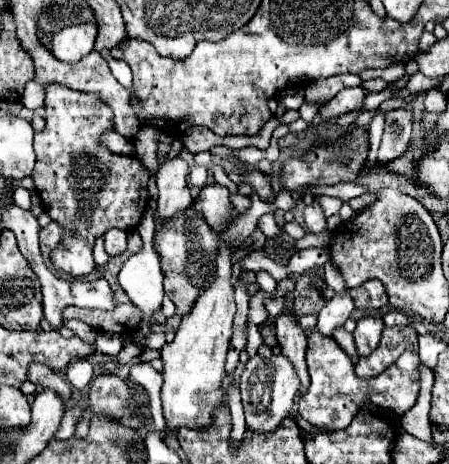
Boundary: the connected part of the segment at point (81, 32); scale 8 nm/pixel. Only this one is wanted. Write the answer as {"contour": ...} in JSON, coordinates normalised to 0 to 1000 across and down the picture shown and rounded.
{"contour":[[[203,50],[145,58],[114,84],[114,114],[145,136],[171,136],[207,110],[216,63]]]}

